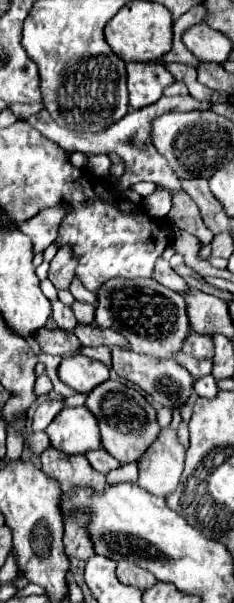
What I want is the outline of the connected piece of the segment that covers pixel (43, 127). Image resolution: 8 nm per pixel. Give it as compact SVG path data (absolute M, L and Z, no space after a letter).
M162 96L154 106L144 106L138 112L128 112L120 122L116 122L116 126L108 126L108 130L102 130L100 134L84 134L84 132L74 132L74 130L60 128L56 122L52 122L52 118L50 118L50 114L46 110L30 116L28 124L32 128L36 128L38 132L42 132L48 140L56 142L60 148L70 150L70 152L74 152L74 150L78 150L78 152L90 152L90 154L110 154L110 152L116 152L124 160L124 164L126 164L126 170L124 170L122 178L116 180L116 190L118 192L130 188L132 184L136 184L140 180L152 180L156 184L162 184L170 192L178 192L178 190L182 190L180 188L180 178L168 166L166 158L162 154L158 154L158 150L154 148L154 144L150 140L152 120L156 120L158 116L162 116L166 112L206 110L206 108L210 108L210 102L200 102L200 100L192 98L192 96L174 96L174 98Z

